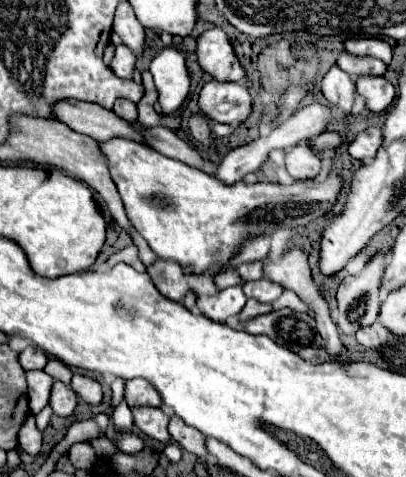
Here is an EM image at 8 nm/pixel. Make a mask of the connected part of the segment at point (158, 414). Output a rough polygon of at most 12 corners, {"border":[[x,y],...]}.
{"border":[[132,406],[142,434],[168,442],[168,416],[160,408]]}

